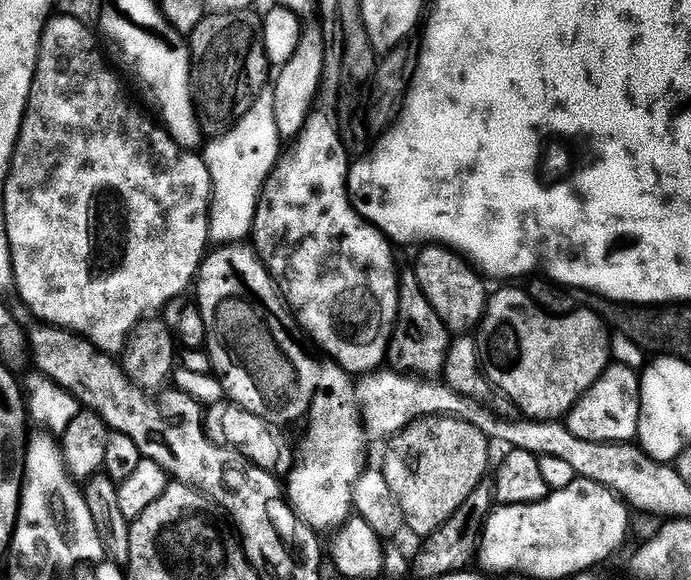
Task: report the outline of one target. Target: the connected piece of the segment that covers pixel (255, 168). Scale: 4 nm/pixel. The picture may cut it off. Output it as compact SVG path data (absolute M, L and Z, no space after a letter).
M266 90L254 100L247 105L248 113L246 108L230 131L224 133L228 140L223 136L213 139L209 143L212 145L202 152L205 166L212 164L208 171L210 178L216 176L216 181L210 185L210 204L216 207L216 224L208 221L208 228L216 228L220 246L244 242L251 237L260 193L282 155L282 139L275 125L274 92Z

